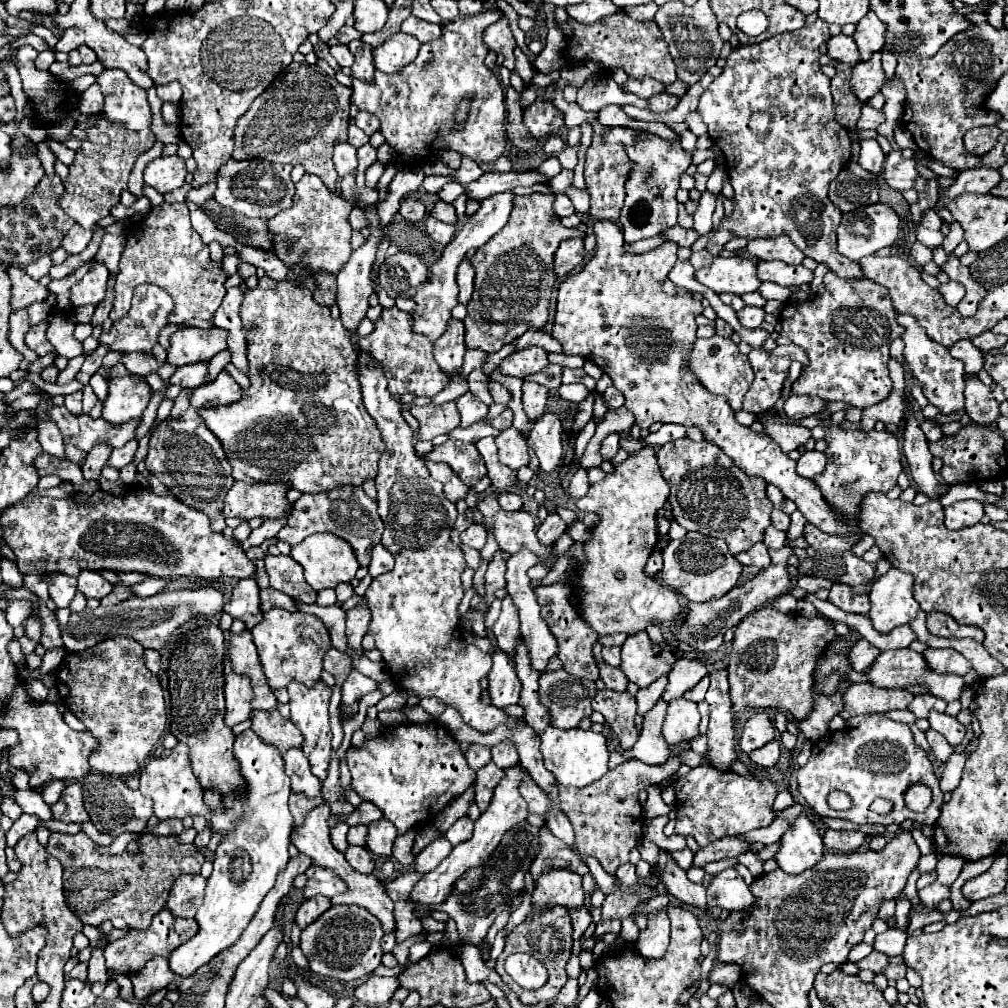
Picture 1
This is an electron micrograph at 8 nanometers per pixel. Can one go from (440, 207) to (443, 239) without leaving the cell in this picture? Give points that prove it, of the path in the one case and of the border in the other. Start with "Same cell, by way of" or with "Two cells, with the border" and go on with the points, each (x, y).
Two cells, with the border (428, 215), (434, 217), (434, 219), (438, 219), (438, 221), (441, 221), (442, 223), (447, 223), (451, 226), (457, 227)

